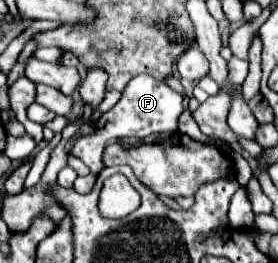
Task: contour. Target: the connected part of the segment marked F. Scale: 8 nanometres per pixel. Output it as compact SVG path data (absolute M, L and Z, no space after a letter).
M139 74L127 84L127 88L123 90L123 98L97 120L95 130L87 136L75 138L71 154L81 158L91 168L91 174L97 176L103 170L101 154L109 142L117 142L123 136L147 138L149 134L171 132L177 128L177 118L181 112L183 112L183 106L181 106L181 100L175 100L175 90L171 90L165 82L155 80L153 76Z

